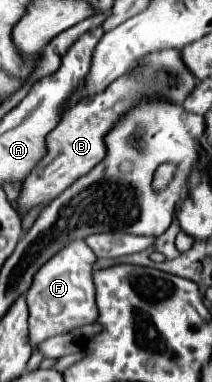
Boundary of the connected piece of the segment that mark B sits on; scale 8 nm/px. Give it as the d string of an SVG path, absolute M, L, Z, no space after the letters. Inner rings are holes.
M162 50L144 56L138 70L120 76L104 92L78 102L72 110L68 110L68 114L62 116L56 130L48 134L46 156L40 160L40 166L36 166L36 170L32 170L32 174L28 174L28 178L22 182L20 194L16 198L16 212L24 216L28 210L40 206L42 202L54 200L76 178L88 174L88 170L92 170L92 166L96 166L96 162L100 162L106 154L104 136L118 122L118 118L132 108L132 104L140 102L146 96L162 96L166 100L182 104L184 98L194 90L194 86L196 78L180 60L180 50Z

